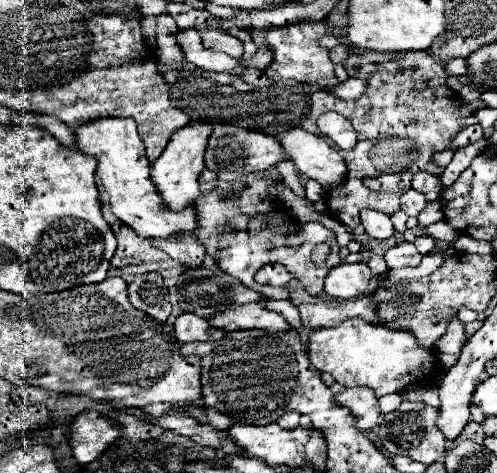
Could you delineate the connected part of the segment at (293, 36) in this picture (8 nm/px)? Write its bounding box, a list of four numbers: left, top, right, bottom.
[251,22,339,88]

